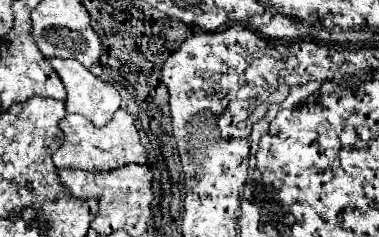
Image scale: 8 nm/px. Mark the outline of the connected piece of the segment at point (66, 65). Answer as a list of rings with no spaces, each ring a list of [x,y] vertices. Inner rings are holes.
[[[48,58],[48,62],[68,90],[68,112],[86,116],[94,126],[104,126],[112,120],[120,108],[120,94],[112,84],[96,78],[78,60]]]

